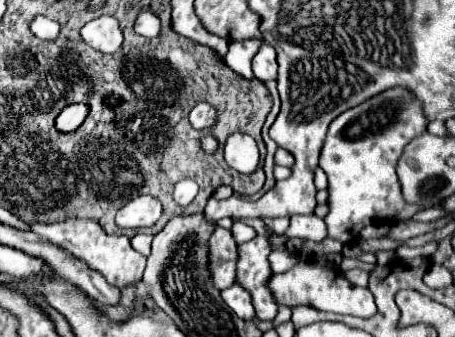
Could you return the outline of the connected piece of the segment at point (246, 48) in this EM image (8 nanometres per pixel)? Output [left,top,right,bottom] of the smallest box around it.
[225,39,261,81]

